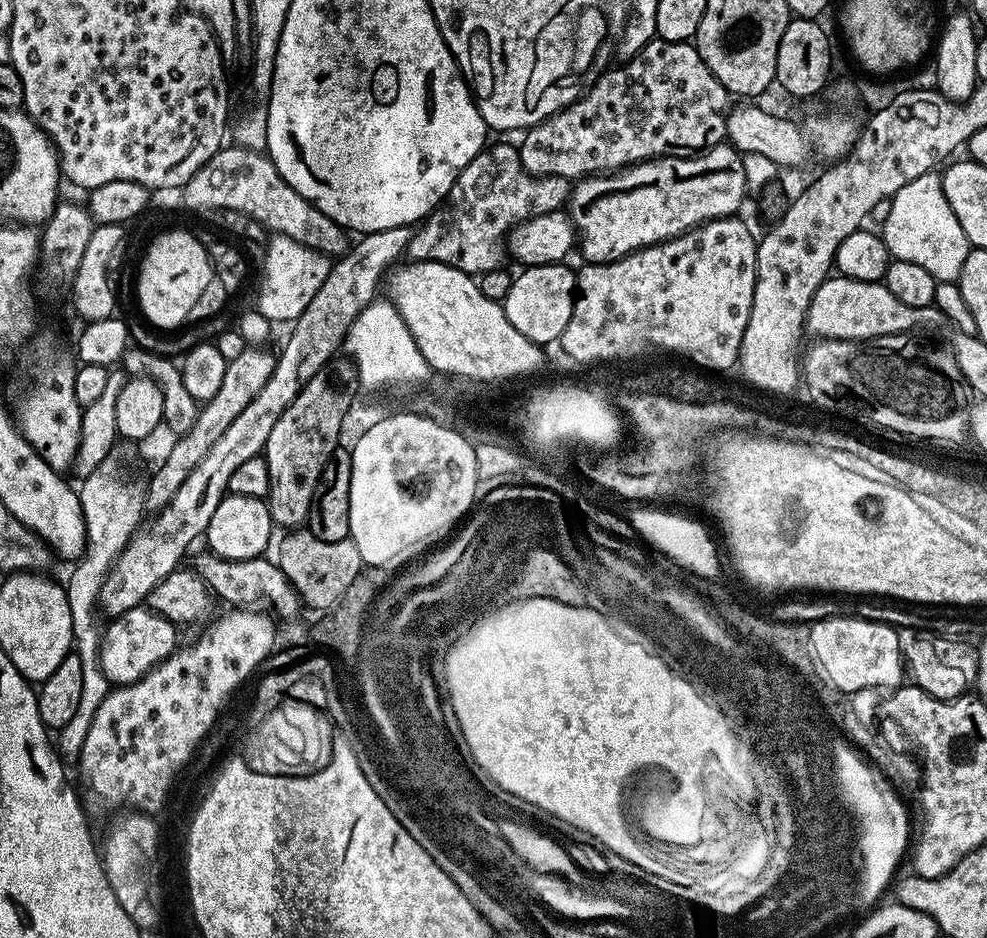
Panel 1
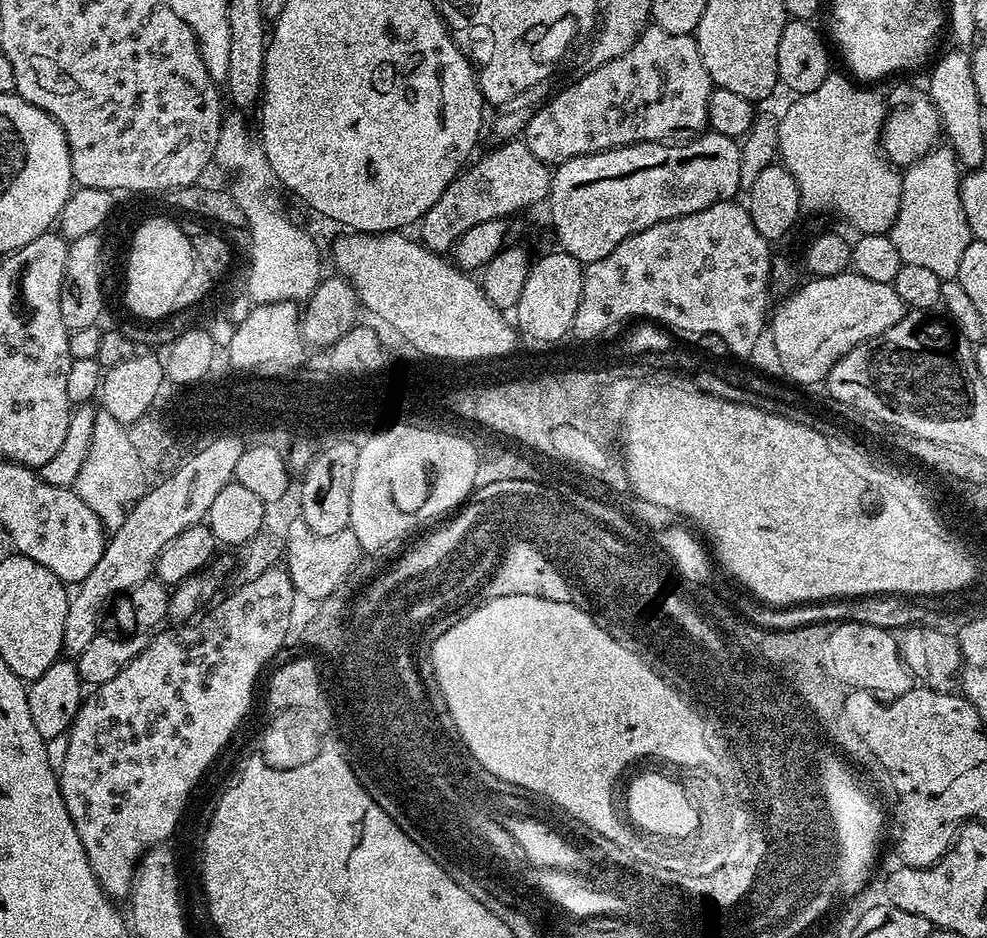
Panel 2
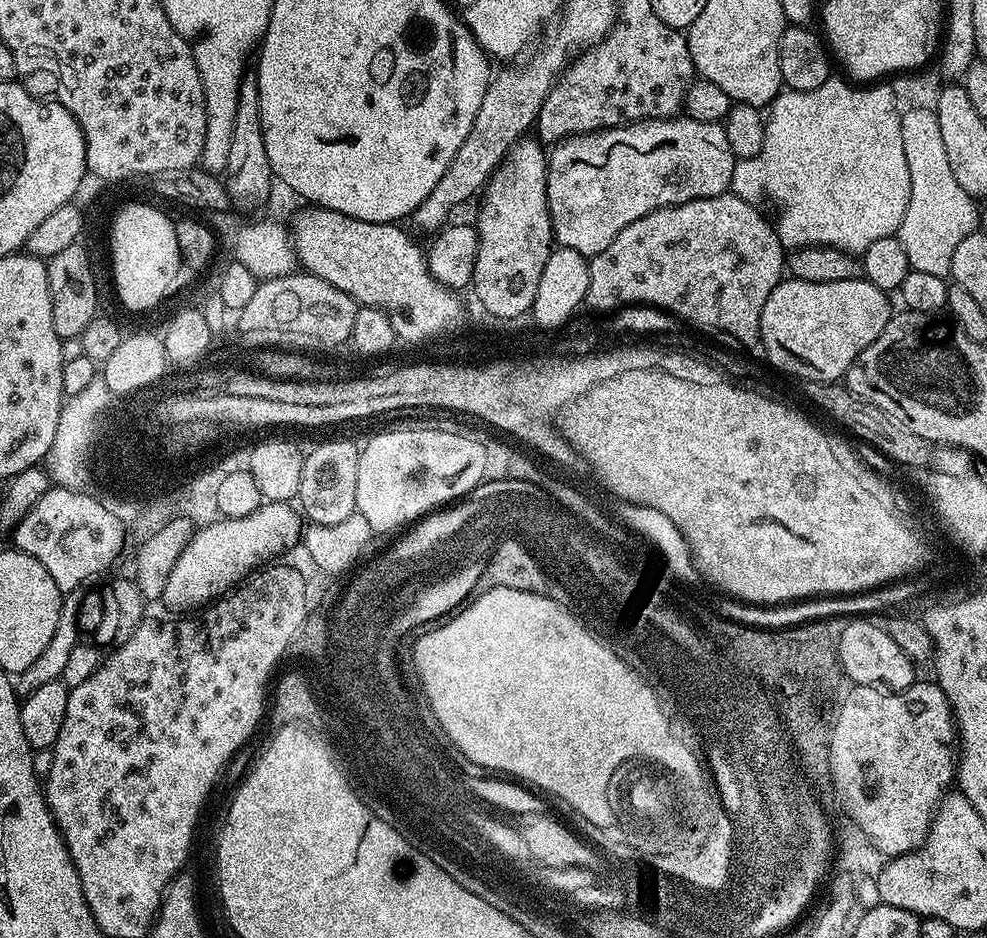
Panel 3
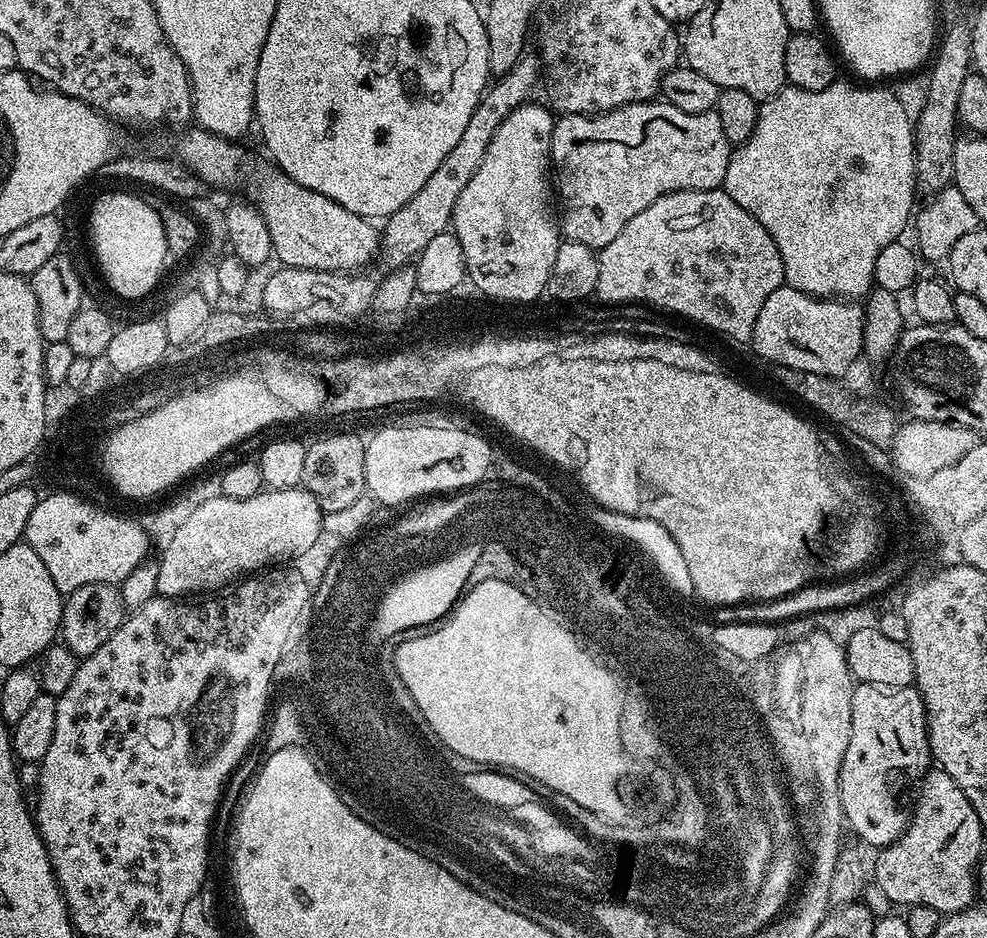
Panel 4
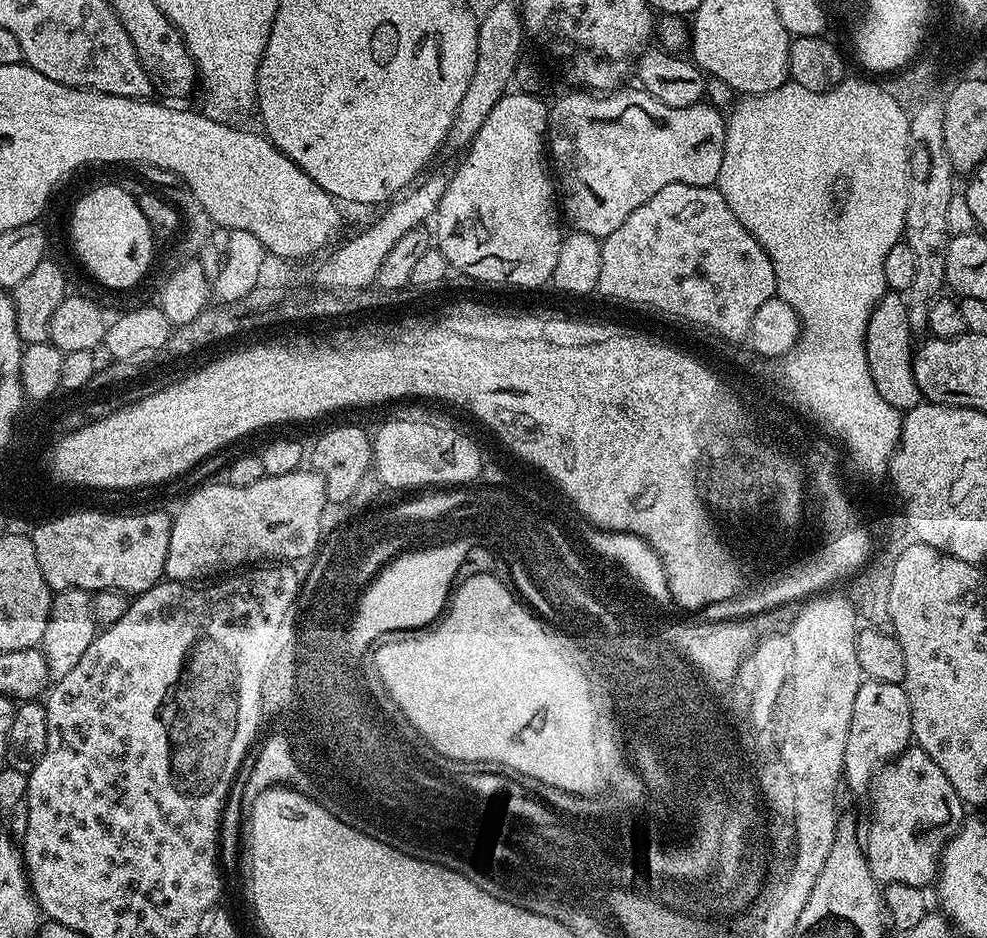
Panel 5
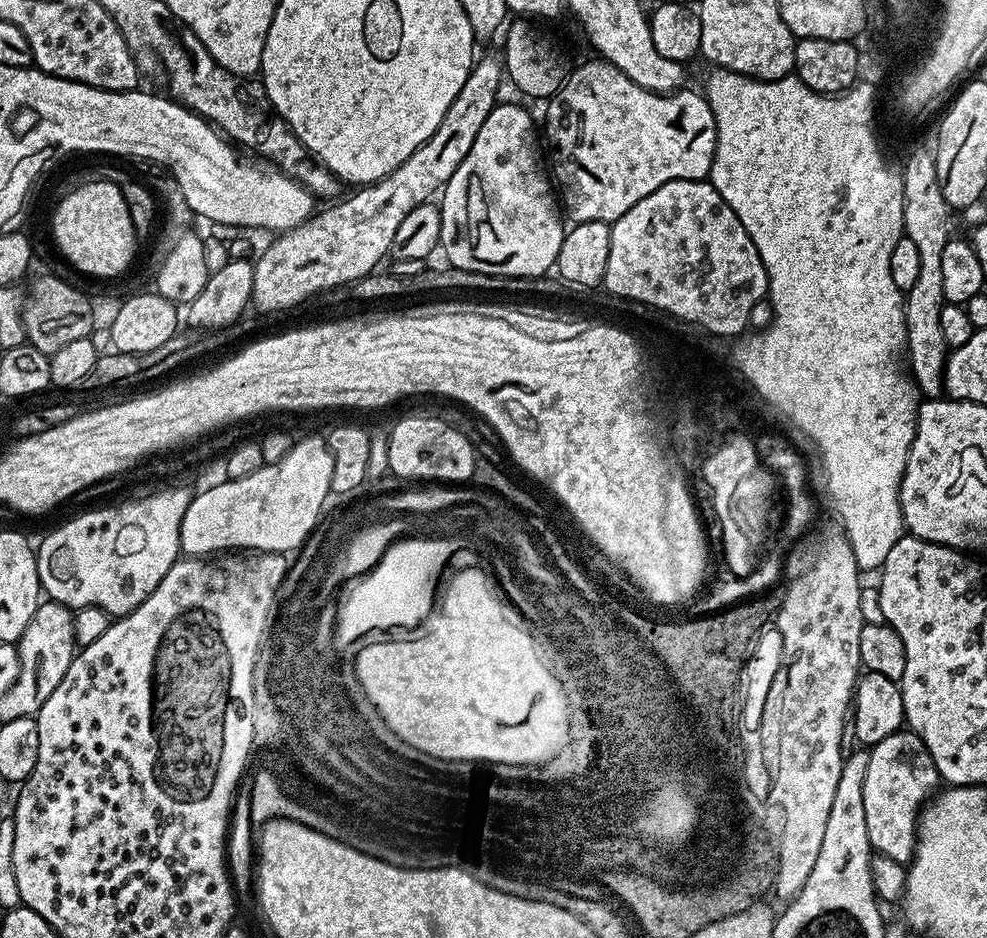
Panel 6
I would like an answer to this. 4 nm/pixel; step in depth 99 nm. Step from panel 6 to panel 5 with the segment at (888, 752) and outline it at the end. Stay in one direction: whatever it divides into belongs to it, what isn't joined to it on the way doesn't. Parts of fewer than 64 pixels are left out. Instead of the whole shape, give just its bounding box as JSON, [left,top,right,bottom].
[866,746,966,889]

